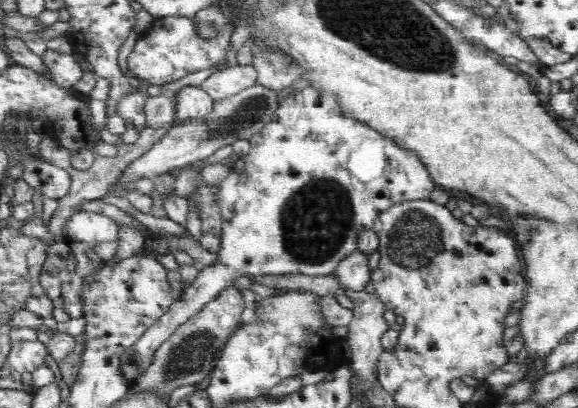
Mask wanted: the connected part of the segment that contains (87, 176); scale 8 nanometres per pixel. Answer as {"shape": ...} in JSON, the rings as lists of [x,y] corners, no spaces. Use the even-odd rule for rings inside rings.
{"shape":[[[147,127],[135,143],[125,144],[122,140],[117,142],[115,144],[117,154],[114,155],[114,157],[95,156],[94,163],[87,170],[78,171],[77,168],[68,167],[68,171],[70,171],[70,175],[72,175],[72,183],[70,185],[70,191],[62,194],[57,200],[58,207],[52,214],[50,221],[48,221],[47,229],[52,233],[52,241],[50,241],[50,243],[45,242],[48,249],[52,247],[52,245],[56,245],[56,241],[67,237],[68,221],[70,221],[74,213],[80,212],[82,205],[84,205],[86,201],[100,200],[100,197],[107,193],[111,184],[121,176],[122,170],[137,157],[143,156],[147,151],[150,151],[152,146],[158,143],[168,131],[169,130],[165,128],[154,130]]]}

